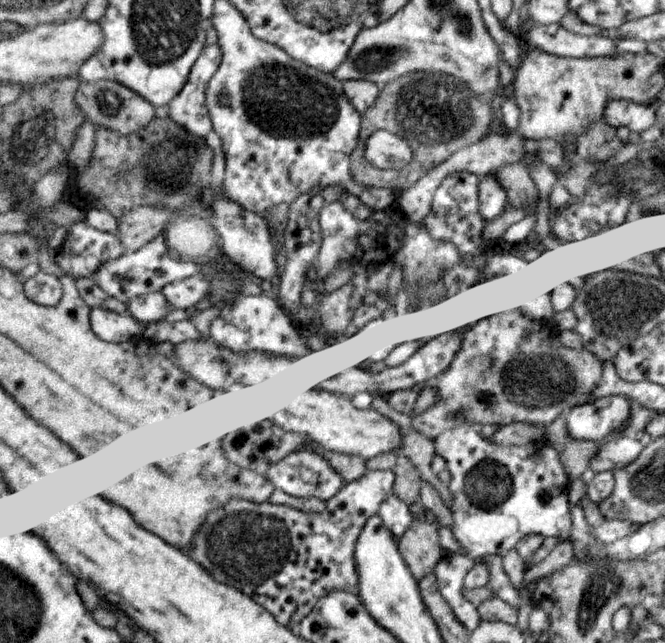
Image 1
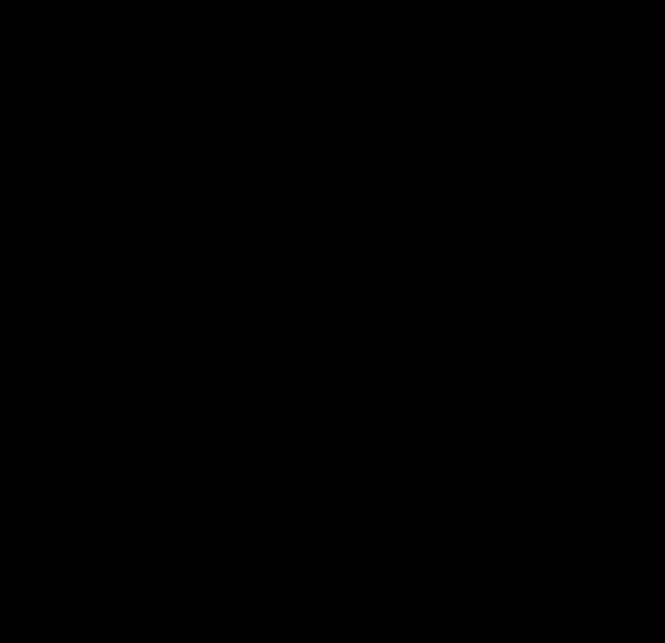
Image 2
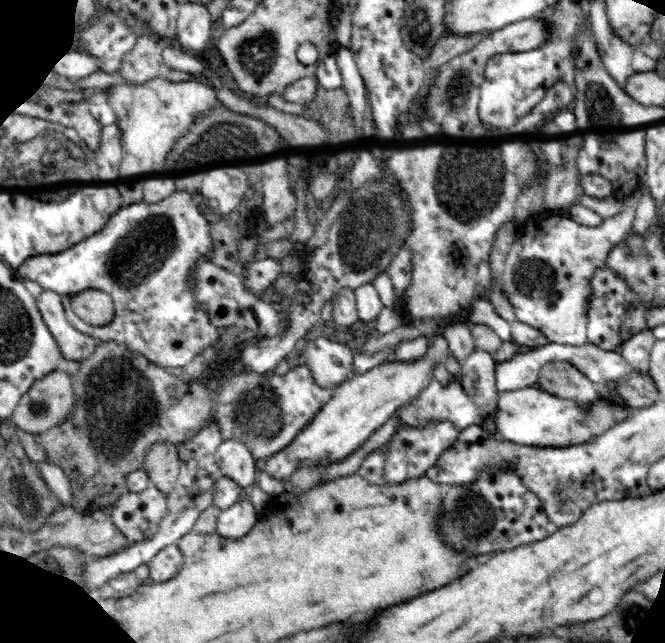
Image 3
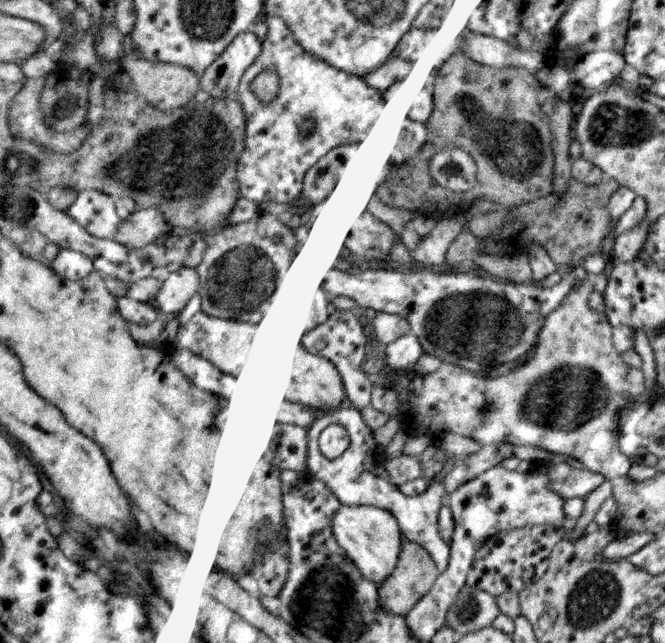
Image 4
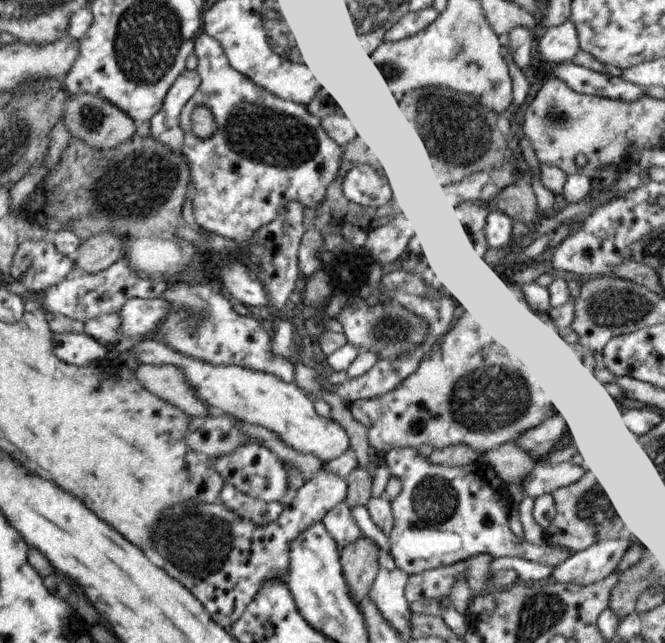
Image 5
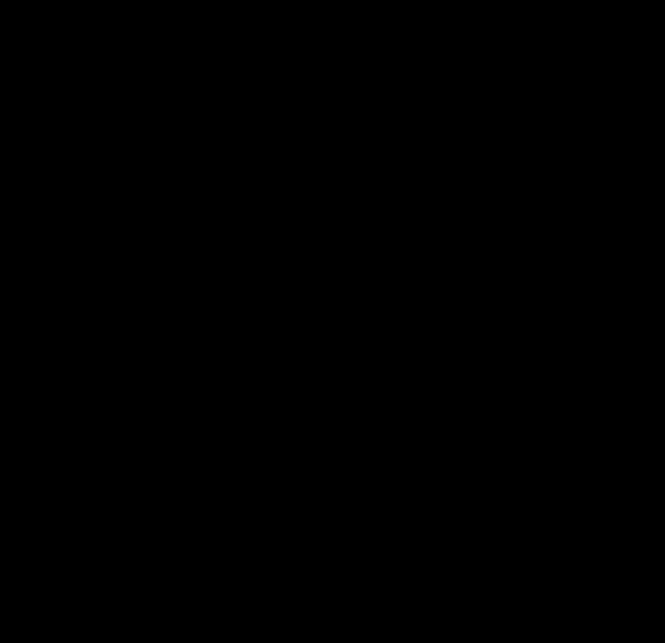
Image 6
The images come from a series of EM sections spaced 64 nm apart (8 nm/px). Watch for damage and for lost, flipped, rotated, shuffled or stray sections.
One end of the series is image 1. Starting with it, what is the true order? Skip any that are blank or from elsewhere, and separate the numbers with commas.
1, 5, 3, 4

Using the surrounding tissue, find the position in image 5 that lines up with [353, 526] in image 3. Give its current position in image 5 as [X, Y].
[142, 445]

